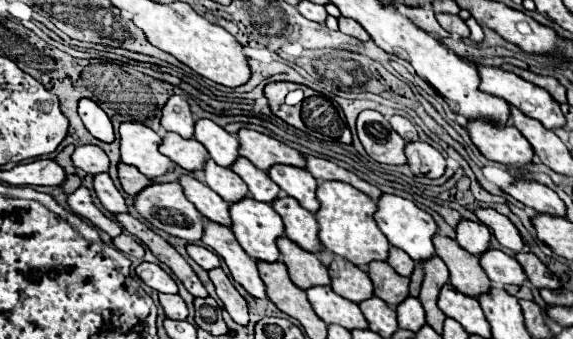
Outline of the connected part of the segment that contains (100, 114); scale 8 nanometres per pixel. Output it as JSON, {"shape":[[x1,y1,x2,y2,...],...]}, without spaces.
{"shape":[[81,98,79,100,79,116,85,124,85,128,95,136,99,138,101,142,113,142,113,126,111,126,111,120,107,118,107,114,103,112,103,108,89,100,89,98]]}

